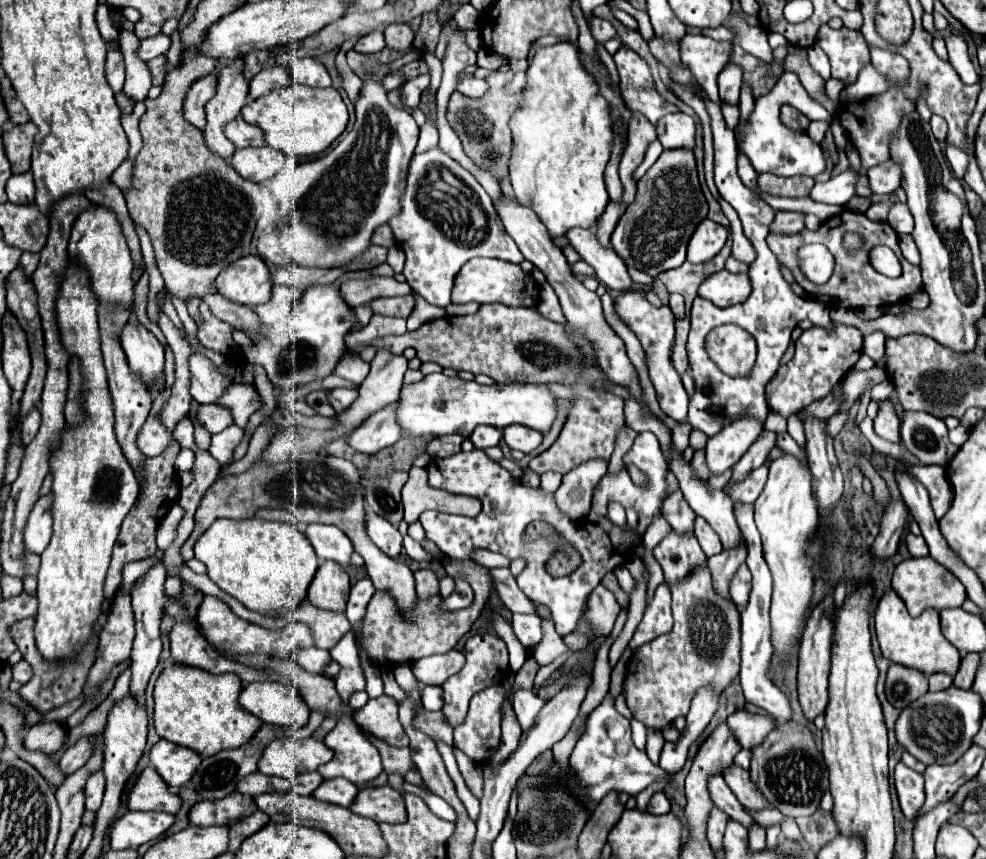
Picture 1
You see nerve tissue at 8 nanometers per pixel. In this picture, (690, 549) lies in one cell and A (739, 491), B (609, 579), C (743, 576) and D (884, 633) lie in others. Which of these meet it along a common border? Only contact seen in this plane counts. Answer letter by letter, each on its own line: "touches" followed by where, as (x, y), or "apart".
A: apart
B: apart
C: apart
D: apart

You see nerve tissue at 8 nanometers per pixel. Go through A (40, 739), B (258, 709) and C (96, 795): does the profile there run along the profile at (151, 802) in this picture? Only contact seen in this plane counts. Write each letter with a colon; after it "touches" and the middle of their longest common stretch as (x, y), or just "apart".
A: apart
B: apart
C: apart

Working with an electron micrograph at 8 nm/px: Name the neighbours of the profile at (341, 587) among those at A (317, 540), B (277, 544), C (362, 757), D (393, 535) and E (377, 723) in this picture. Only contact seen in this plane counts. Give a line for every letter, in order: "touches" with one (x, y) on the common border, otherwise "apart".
A: touches (335, 562)
B: touches (312, 579)
C: apart
D: apart
E: apart

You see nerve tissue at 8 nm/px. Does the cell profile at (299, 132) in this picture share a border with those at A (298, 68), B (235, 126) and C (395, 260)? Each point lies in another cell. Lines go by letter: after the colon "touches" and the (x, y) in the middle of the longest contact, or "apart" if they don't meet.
A: touches (312, 86)
B: touches (253, 125)
C: apart

